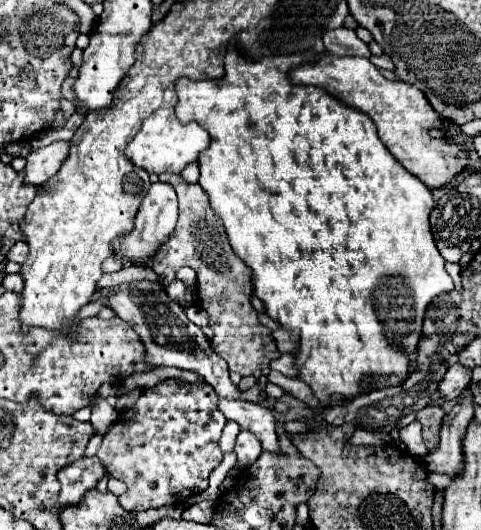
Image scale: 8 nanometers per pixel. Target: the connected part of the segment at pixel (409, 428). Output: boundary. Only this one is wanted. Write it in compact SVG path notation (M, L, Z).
M417 420L401 428L401 442L407 446L409 454L415 456L417 460L423 460L427 456L425 442L421 438L421 424Z

